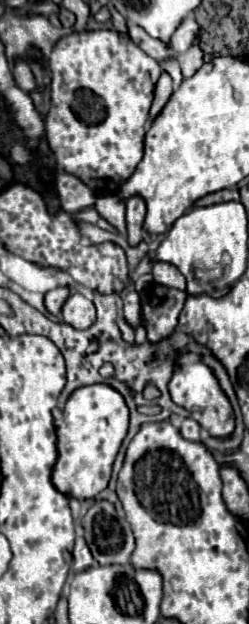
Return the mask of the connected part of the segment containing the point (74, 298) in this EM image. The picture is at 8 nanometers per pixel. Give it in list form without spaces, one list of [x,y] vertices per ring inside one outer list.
[[[72,292],[62,306],[62,318],[66,324],[70,324],[78,330],[84,330],[96,320],[96,310],[90,300],[86,300],[78,292]]]

